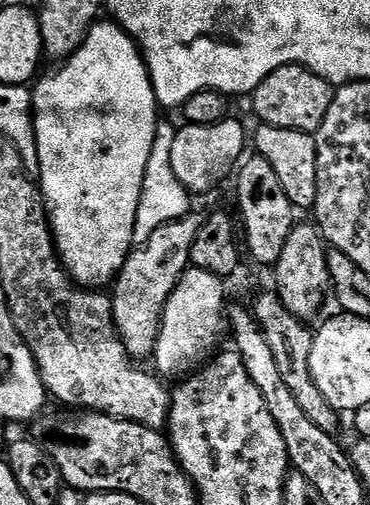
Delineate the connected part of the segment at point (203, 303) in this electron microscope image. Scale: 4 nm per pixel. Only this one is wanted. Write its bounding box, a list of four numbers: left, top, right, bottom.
[154,267,226,376]

